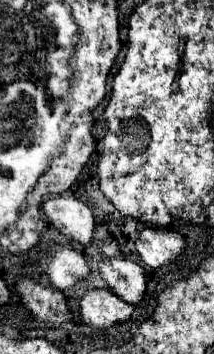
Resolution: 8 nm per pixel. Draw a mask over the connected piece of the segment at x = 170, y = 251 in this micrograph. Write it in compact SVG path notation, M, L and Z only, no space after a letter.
M144 228L134 238L134 248L142 262L156 270L184 252L184 238L172 230Z

